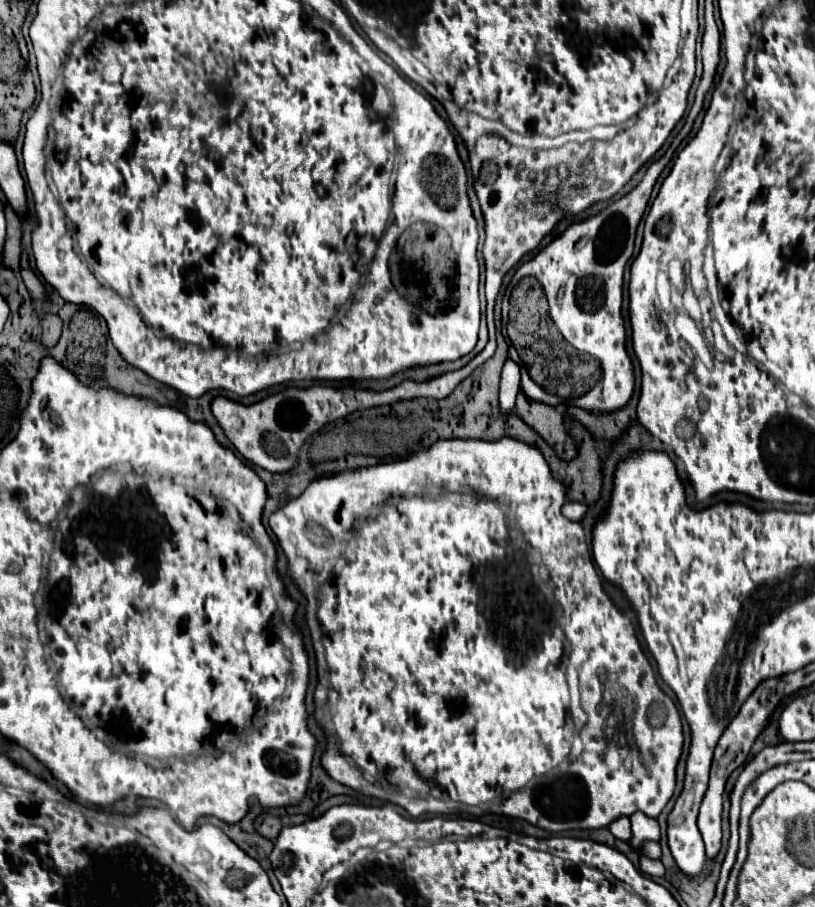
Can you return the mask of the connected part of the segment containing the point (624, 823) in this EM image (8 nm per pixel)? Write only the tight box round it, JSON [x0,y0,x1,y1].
[608,817,630,841]

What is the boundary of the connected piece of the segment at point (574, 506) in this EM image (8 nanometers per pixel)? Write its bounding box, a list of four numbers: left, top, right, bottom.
[562,501,586,521]

